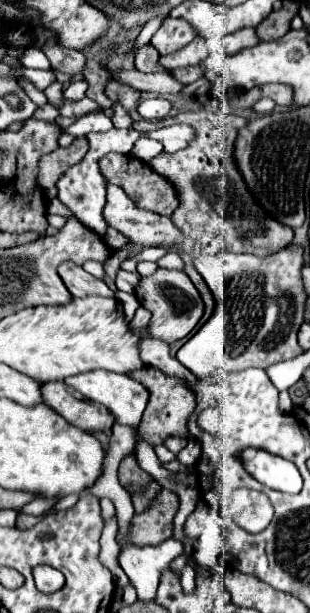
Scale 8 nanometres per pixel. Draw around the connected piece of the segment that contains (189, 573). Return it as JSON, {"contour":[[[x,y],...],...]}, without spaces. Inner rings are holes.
{"contour":[[[190,559],[190,565],[186,565],[184,567],[184,571],[182,571],[182,575],[180,575],[180,581],[182,581],[182,589],[186,589],[188,593],[190,591],[194,591],[194,587],[196,587],[196,579],[194,579],[194,561]]]}

